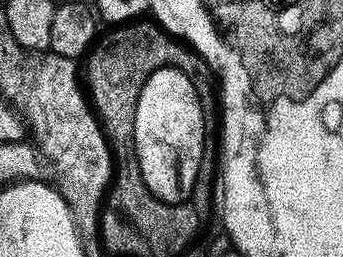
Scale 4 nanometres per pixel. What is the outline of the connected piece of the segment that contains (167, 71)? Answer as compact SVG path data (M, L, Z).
M172 66L154 70L141 88L135 113L135 158L153 196L163 202L190 199L201 168L208 129L199 93L187 71Z

